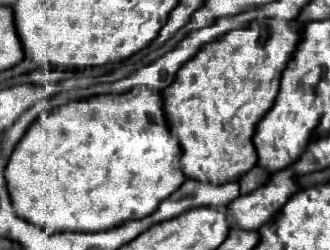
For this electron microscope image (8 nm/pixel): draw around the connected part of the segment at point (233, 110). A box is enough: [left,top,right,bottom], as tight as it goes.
[162,19,300,185]

